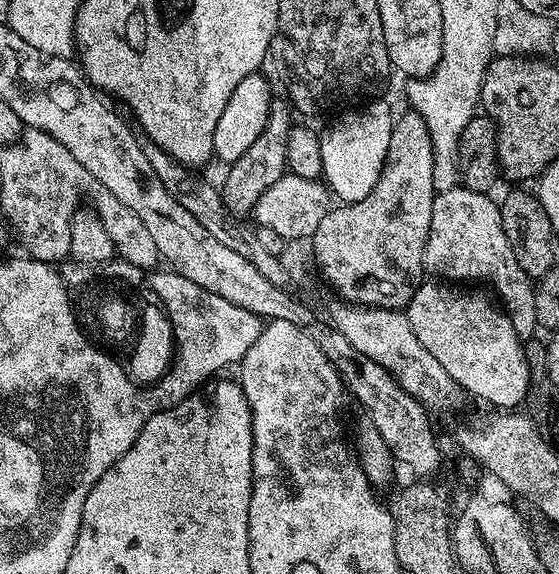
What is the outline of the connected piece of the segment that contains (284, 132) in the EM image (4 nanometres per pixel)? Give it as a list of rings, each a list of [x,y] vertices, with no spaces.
[[[281,99],[274,100],[267,127],[263,127],[263,135],[259,135],[259,139],[255,139],[255,143],[251,143],[251,147],[247,147],[247,151],[243,151],[243,155],[239,155],[239,159],[235,159],[228,166],[229,174],[226,175],[225,182],[220,182],[219,188],[221,200],[231,212],[238,215],[252,214],[255,203],[259,203],[263,191],[267,191],[267,187],[271,187],[280,177],[285,176],[287,139],[295,124],[295,118],[289,114],[290,106],[286,105]]]

